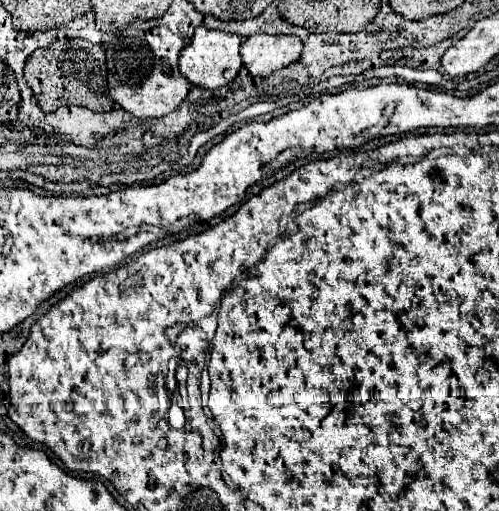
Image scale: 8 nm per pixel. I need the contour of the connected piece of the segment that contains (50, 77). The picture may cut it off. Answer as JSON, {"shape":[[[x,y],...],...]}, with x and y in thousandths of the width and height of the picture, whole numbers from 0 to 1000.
{"shape":[[[114,76],[98,92],[74,100],[74,108],[62,108],[50,123],[50,159],[66,174],[74,202],[90,221],[102,221],[126,205],[162,205],[190,221],[226,213],[226,198],[214,182],[210,100],[202,88],[170,76]]]}

